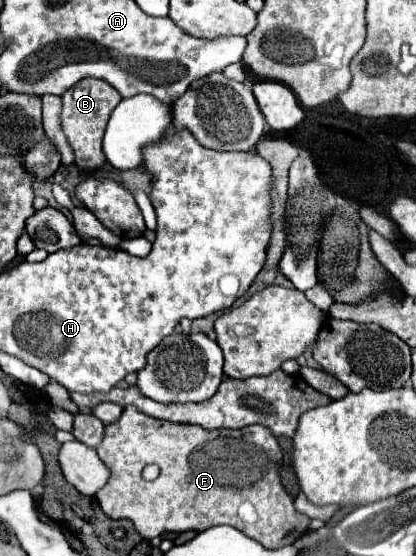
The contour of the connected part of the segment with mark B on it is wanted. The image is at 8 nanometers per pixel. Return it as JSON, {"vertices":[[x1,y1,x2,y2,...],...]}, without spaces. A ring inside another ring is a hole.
{"vertices":[[84,78,71,87,68,92,62,94,62,130,76,154,76,166,84,170,100,168,106,158,102,152,102,136,106,130,106,122,110,118,110,112,116,108,118,100,122,96,104,80,98,78]]}

